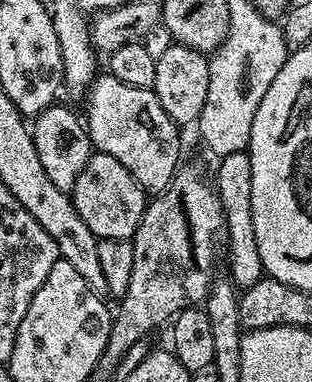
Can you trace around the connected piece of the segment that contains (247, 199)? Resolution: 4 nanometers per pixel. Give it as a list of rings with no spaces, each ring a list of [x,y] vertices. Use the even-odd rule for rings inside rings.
[[[248,151],[236,152],[220,157],[217,163],[217,180],[215,187],[217,196],[221,199],[221,212],[225,216],[224,231],[229,232],[229,272],[228,279],[232,280],[238,289],[244,290],[255,286],[265,275],[265,267],[259,258],[259,242],[255,242],[255,222],[251,222],[251,158]]]

